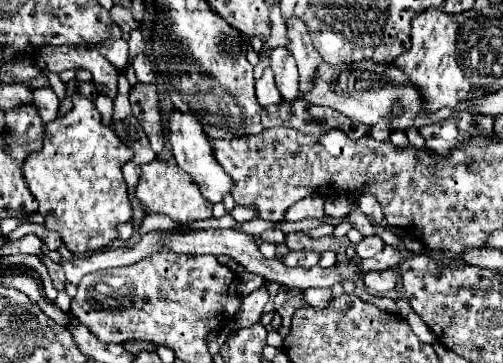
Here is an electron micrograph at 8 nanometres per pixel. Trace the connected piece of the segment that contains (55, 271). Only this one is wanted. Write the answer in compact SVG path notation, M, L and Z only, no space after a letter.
M41 258L41 262L45 264L45 268L47 268L47 272L49 272L49 278L51 278L51 282L55 284L55 288L57 288L57 290L63 290L63 280L65 280L65 276L63 276L61 266L59 266L57 262L45 260L45 258Z

